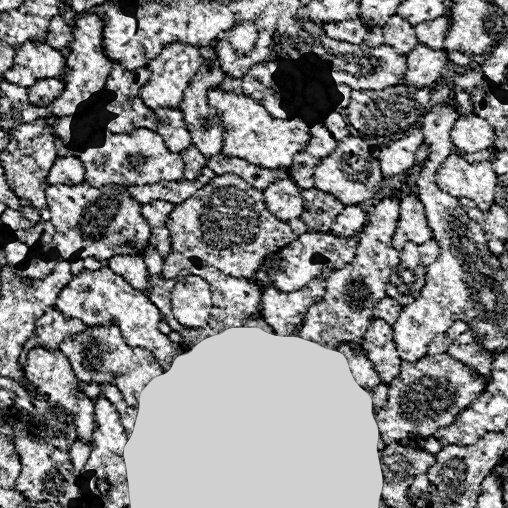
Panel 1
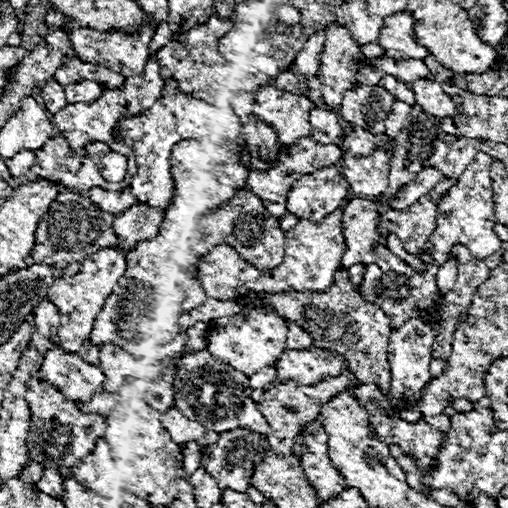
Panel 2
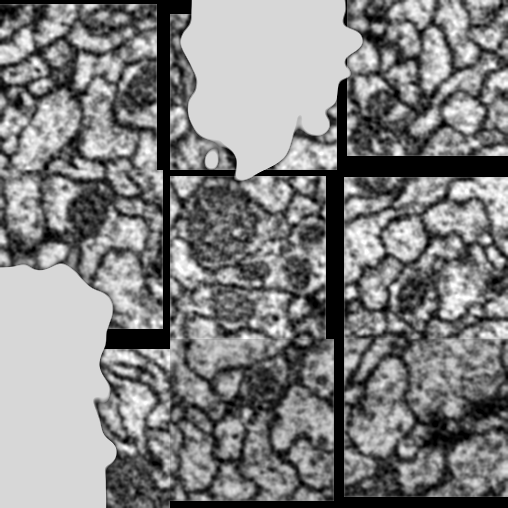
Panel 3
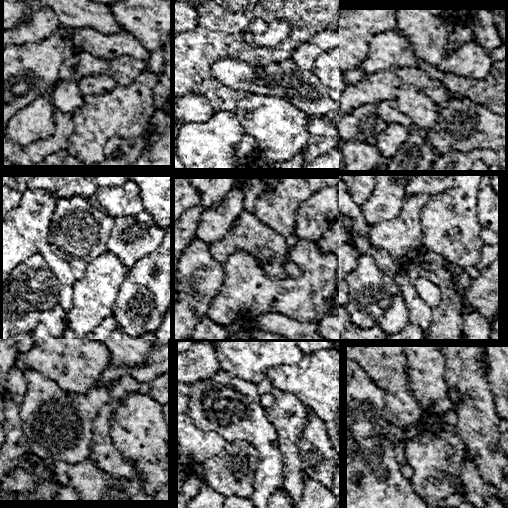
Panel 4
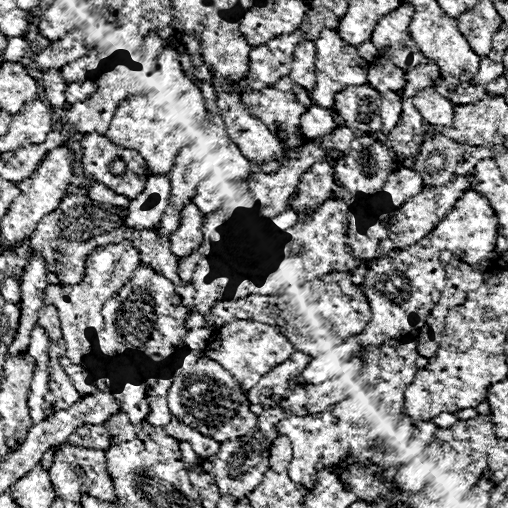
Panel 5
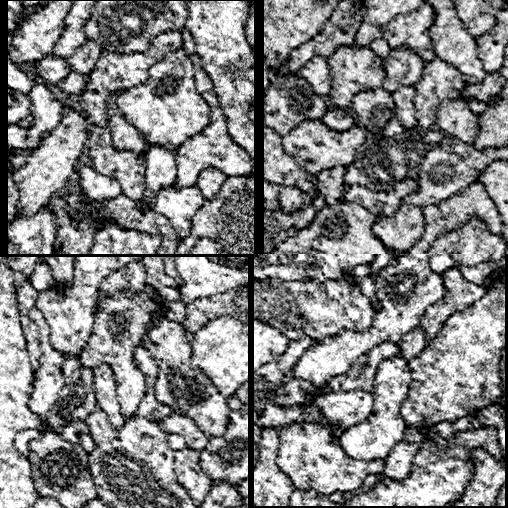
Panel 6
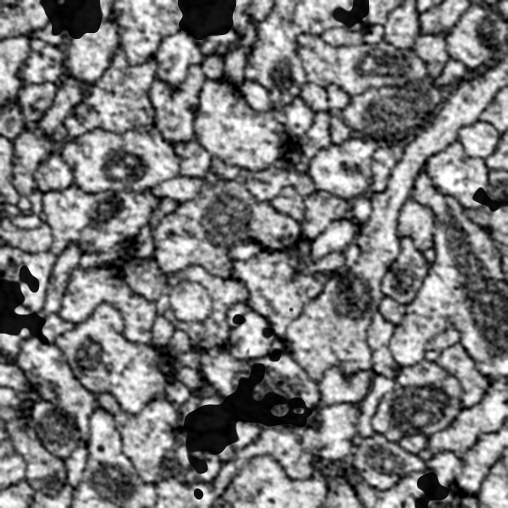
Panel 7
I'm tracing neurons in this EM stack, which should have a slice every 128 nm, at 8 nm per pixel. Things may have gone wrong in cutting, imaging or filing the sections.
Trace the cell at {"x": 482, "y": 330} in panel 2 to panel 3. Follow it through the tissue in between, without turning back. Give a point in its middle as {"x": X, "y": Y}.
{"x": 458, "y": 367}

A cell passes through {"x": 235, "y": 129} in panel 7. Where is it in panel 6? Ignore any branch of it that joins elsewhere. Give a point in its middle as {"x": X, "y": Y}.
{"x": 315, "y": 148}

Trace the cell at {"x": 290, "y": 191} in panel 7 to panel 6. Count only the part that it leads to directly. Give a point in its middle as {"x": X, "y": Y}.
{"x": 217, "y": 13}

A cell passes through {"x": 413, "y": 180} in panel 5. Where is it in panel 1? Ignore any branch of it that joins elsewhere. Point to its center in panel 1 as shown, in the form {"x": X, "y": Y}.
{"x": 349, "y": 224}

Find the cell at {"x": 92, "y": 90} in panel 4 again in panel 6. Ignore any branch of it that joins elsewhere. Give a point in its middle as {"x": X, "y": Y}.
{"x": 74, "y": 84}

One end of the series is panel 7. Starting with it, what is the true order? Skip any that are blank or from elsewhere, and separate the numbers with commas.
7, 1, 3, 6, 5, 2, 4

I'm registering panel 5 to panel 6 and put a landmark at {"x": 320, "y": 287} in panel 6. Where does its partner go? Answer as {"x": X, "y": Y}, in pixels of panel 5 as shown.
{"x": 318, "y": 285}

